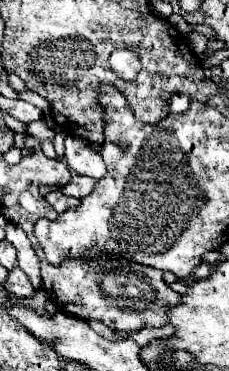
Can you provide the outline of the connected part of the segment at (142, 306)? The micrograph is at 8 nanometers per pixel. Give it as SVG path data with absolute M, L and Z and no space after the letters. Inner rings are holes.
M38 242L32 244L40 264L42 264L42 284L44 284L44 292L48 294L48 300L56 304L58 310L62 312L70 312L76 318L82 320L100 320L102 324L106 324L108 328L116 330L116 332L136 332L142 328L160 328L166 324L166 310L170 306L180 304L180 294L170 290L168 284L162 280L162 272L150 266L140 266L140 264L132 264L128 260L116 258L116 260L64 260L60 266L52 266L46 262L46 258L42 256L42 248Z

